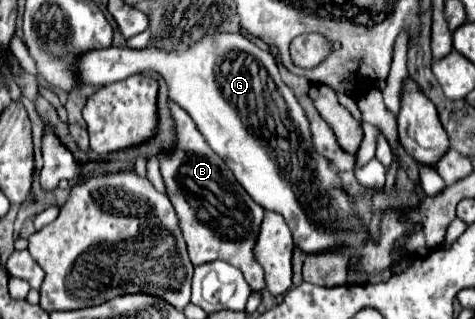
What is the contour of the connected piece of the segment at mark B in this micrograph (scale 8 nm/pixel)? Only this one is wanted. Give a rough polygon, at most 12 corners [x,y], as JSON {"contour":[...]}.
{"contour":[[173,102],[159,162],[191,262],[225,260],[253,290],[265,210]]}

